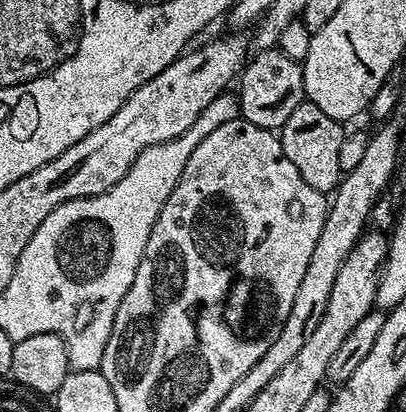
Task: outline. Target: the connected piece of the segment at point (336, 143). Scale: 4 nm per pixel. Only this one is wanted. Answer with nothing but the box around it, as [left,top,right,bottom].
[278,101,346,192]

